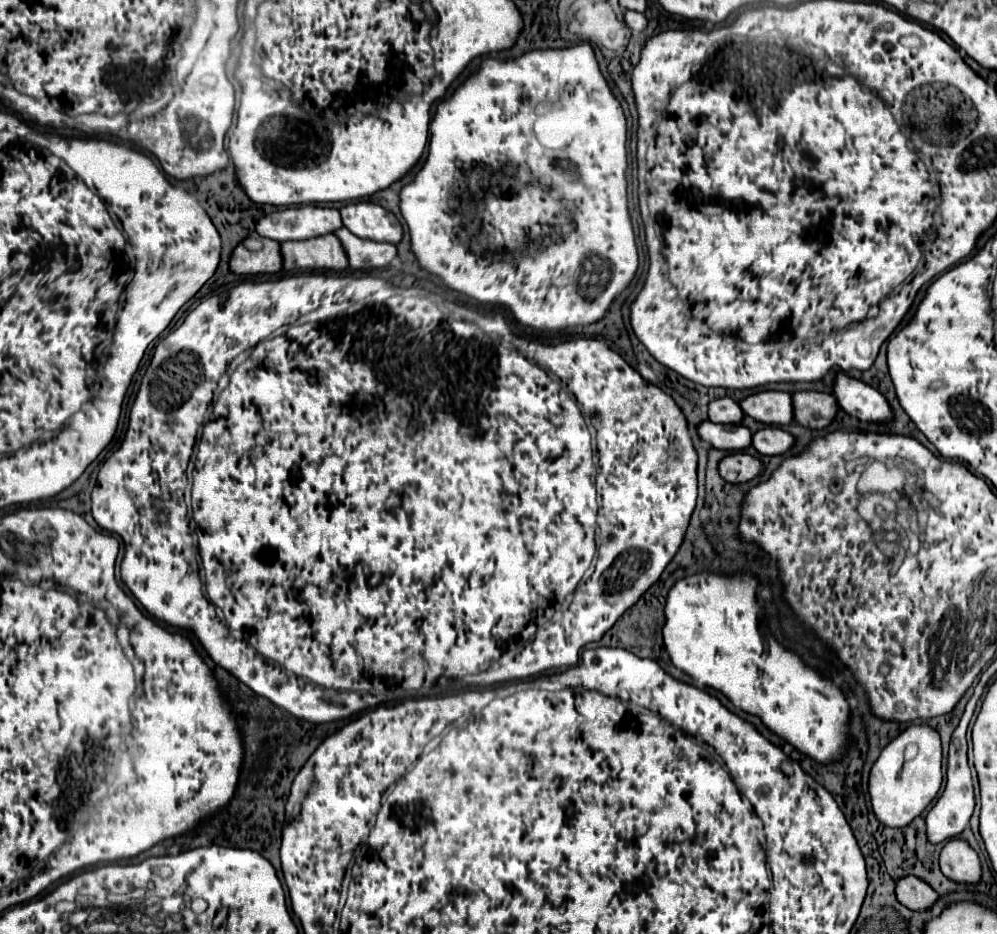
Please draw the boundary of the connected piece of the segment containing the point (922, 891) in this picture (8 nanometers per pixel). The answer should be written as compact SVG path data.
M905 876L897 880L897 900L911 910L929 910L933 908L937 898L939 894L915 876Z

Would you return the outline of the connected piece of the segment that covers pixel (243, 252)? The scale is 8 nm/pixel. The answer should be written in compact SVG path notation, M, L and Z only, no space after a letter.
M257 232L251 234L251 238L259 240L263 244L261 250L253 252L247 250L243 244L239 244L231 256L231 270L235 274L273 274L283 268L283 256L281 256L281 244L277 240L269 240L259 236Z

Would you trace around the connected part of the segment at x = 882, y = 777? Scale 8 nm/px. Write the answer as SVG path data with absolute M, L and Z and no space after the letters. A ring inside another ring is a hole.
M911 724L903 730L879 756L869 776L869 794L873 812L883 826L903 828L913 822L937 796L941 788L943 772L941 772L941 738L935 728L929 724ZM909 742L919 746L919 754L915 760L903 760L903 750Z

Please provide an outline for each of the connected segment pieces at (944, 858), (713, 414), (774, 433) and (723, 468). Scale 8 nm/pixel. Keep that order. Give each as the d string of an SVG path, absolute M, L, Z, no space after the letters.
M961 838L949 840L949 844L943 846L939 860L941 860L941 872L949 880L965 886L975 886L981 882L979 856L971 850L971 846L965 840Z
M719 398L709 404L709 420L719 422L719 424L741 424L743 420L743 410L739 402L731 398Z
M763 428L753 436L753 448L759 454L767 454L767 456L785 454L787 450L791 450L793 444L795 444L793 434L789 434L783 428Z
M737 452L737 454L729 454L725 456L725 460L721 460L719 464L719 472L721 476L731 482L731 484L741 484L741 482L749 482L757 476L761 476L765 470L765 464L759 458L753 458L747 452Z

